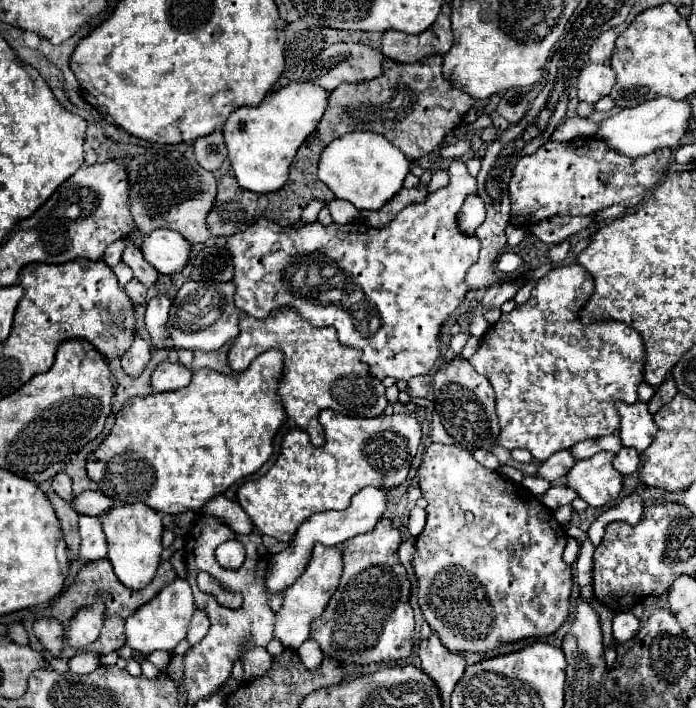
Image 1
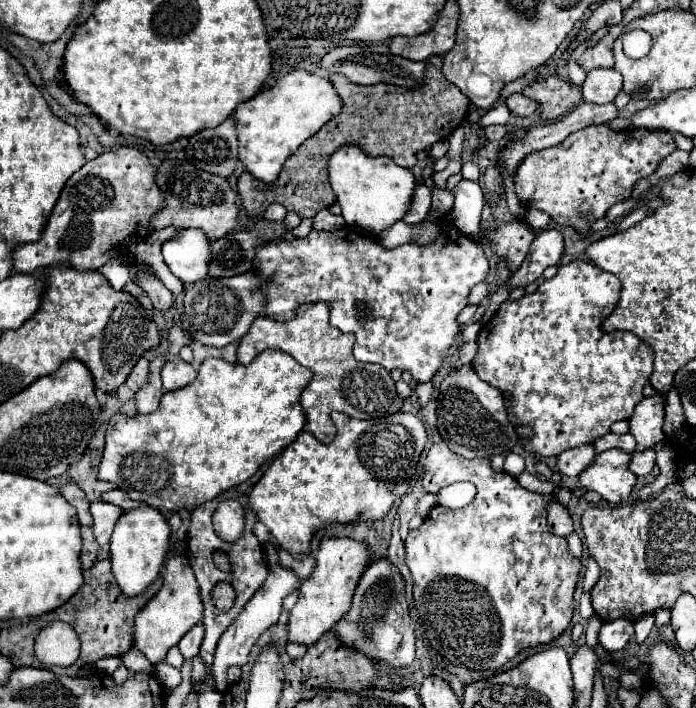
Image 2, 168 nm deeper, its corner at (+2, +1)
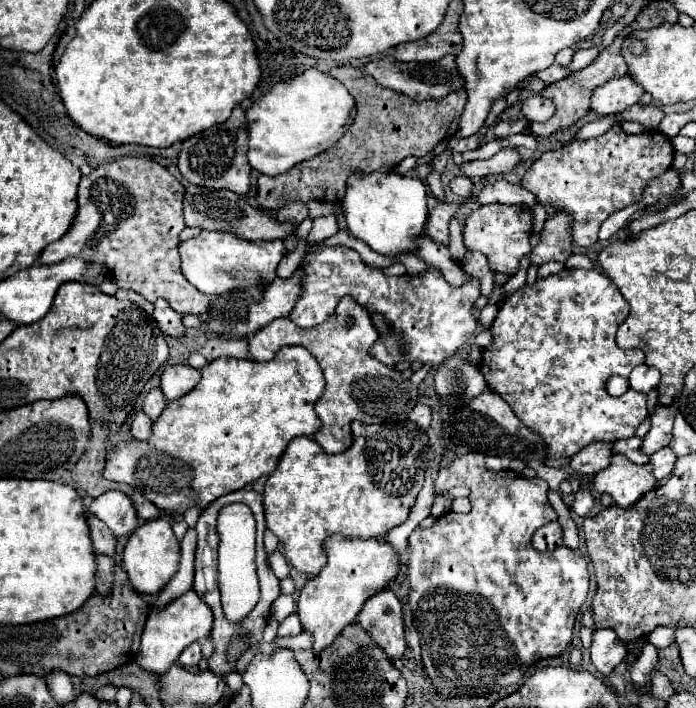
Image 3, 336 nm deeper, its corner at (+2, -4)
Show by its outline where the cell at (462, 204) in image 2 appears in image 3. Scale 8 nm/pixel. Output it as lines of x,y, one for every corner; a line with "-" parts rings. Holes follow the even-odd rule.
458,176
458,178
454,178
454,180
450,182
450,190
452,190
454,194
462,196
462,198
470,198
470,196
472,196
472,190
474,190
474,184
472,184
472,180
466,178
466,176

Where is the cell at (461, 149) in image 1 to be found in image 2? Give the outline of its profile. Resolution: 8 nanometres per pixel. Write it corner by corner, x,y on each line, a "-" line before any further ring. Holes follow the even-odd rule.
502,103
490,110
481,118
480,126
485,128
492,124
504,125
510,117
510,111
505,103

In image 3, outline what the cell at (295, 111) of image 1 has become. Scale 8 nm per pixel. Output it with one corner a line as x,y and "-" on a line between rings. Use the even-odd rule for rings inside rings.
310,68
300,76
278,82
246,112
248,118
248,162
254,170
266,176
288,172
306,156
316,156
348,130
356,116
356,106
350,92
332,76

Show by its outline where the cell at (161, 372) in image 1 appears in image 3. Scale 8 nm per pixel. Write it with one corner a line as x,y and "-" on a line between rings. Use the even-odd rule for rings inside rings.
166,366
162,372
160,388
168,400
176,400
190,392
200,382
200,370
190,366

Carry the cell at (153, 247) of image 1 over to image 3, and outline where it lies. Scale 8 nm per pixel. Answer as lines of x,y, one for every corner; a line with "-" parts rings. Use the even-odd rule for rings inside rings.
202,230
196,238
178,244
182,274
190,284
194,284
202,294
224,294
236,288
248,288
252,292
260,290
260,284
268,284
276,276
276,266
284,256
282,240
262,240
248,242
238,240
232,234
224,232
206,232

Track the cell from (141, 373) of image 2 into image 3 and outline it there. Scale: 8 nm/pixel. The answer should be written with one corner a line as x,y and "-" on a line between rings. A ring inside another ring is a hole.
152,388
152,390
146,394
146,398
144,398
142,410
144,410
152,420
156,420
156,418
160,416
160,412
164,410
164,406
166,406
166,398
164,398
162,390
160,390
160,388

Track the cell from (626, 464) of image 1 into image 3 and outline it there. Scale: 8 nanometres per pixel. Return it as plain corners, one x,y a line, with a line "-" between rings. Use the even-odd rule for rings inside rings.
662,448
658,452
654,452
650,456
650,464
652,464
652,476
656,480
662,480
666,476
670,476
672,468
674,468
674,462
676,462
676,454
670,450
670,448

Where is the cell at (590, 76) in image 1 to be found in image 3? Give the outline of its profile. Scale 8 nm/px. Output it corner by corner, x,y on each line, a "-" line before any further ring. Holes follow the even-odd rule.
628,76
612,78
592,92
590,108
602,116
622,112
624,108
636,104
642,94
644,90
638,84
632,84

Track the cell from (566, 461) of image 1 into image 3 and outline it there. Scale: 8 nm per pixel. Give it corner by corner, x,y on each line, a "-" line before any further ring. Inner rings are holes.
590,444
588,448
582,448
576,456
570,458
570,468
580,474
596,474
608,466
610,456
610,444

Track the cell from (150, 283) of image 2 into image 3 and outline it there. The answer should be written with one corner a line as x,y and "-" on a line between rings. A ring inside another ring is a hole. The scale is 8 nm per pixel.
158,298
154,302
154,320
158,322
162,334
174,336
174,338
184,336
184,326
182,326
182,320
180,320
180,314
174,312
172,306
164,298

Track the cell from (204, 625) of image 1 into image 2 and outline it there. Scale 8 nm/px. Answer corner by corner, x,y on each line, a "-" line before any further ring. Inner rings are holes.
202,625
192,627
192,631
188,631
188,635
184,635
184,637
180,639
178,647
180,647
184,659
192,659
192,657
198,655
202,639
204,639
204,627
202,627

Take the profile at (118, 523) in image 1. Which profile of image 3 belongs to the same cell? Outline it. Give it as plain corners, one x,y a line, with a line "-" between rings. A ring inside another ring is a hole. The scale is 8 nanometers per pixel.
154,518
138,526
128,538
122,552
122,564
128,574
128,582
138,594
160,592
172,578
172,574
178,570
178,558
180,558
180,542
172,532
170,522
164,518

